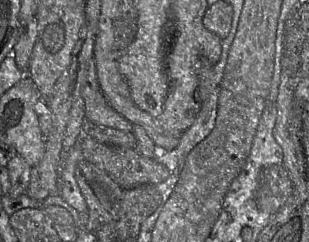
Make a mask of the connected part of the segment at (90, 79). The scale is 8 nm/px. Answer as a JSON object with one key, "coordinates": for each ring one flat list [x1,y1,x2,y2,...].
{"coordinates":[[93,59,88,62,88,66,80,67,77,82,84,101,85,119,96,125,133,132,133,125,107,102,98,82]]}

